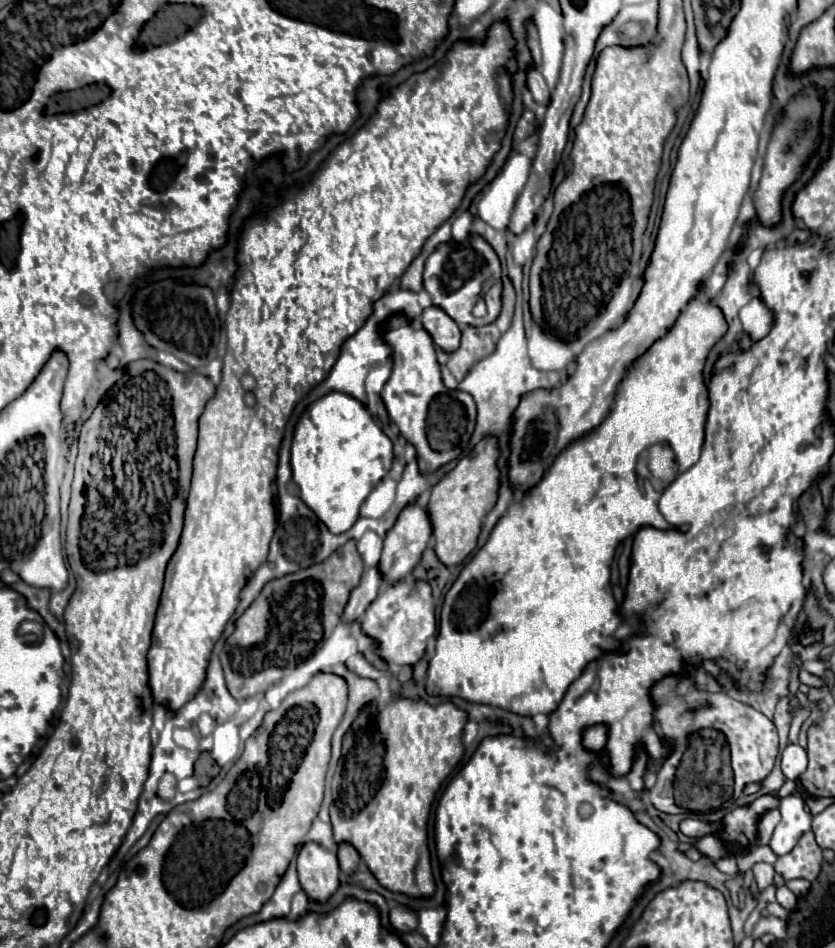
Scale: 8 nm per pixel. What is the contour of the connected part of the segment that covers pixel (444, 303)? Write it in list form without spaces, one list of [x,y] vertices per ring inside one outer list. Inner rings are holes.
[[[469,235],[465,241],[447,241],[441,243],[425,263],[425,273],[423,273],[423,287],[429,291],[433,303],[441,307],[453,321],[473,325],[473,327],[483,327],[489,325],[497,319],[499,311],[489,311],[493,315],[487,315],[483,319],[473,317],[473,307],[483,291],[483,285],[491,277],[501,277],[501,261],[497,253],[491,249],[491,245],[479,237],[479,235]]]

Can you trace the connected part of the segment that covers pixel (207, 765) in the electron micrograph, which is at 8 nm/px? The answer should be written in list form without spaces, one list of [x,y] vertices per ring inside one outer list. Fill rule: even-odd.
[[[205,751],[199,755],[199,759],[195,761],[195,773],[193,777],[199,781],[201,787],[207,787],[209,781],[219,773],[219,765],[211,759],[211,755]]]

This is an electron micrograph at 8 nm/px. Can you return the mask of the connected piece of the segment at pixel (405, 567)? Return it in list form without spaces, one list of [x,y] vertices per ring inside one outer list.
[[[413,501],[411,505],[407,505],[407,509],[399,513],[395,525],[385,535],[385,547],[383,547],[383,555],[379,561],[379,569],[383,571],[385,579],[391,579],[391,581],[405,579],[413,571],[417,561],[421,559],[421,553],[429,545],[431,535],[433,535],[433,529],[431,529],[431,517],[427,513],[427,507]]]

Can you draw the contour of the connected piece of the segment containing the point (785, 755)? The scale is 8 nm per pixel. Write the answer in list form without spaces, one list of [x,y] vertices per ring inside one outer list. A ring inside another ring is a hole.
[[[789,743],[781,753],[781,769],[787,779],[797,779],[807,769],[807,751],[801,745]]]

